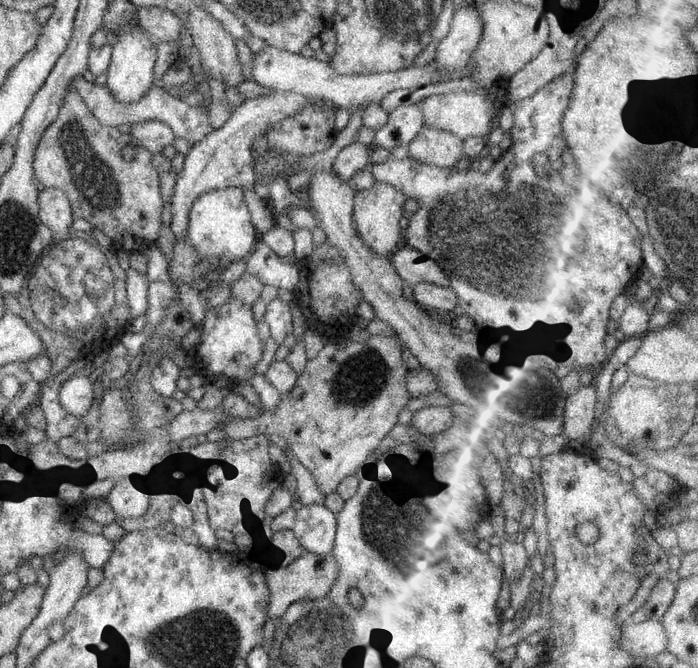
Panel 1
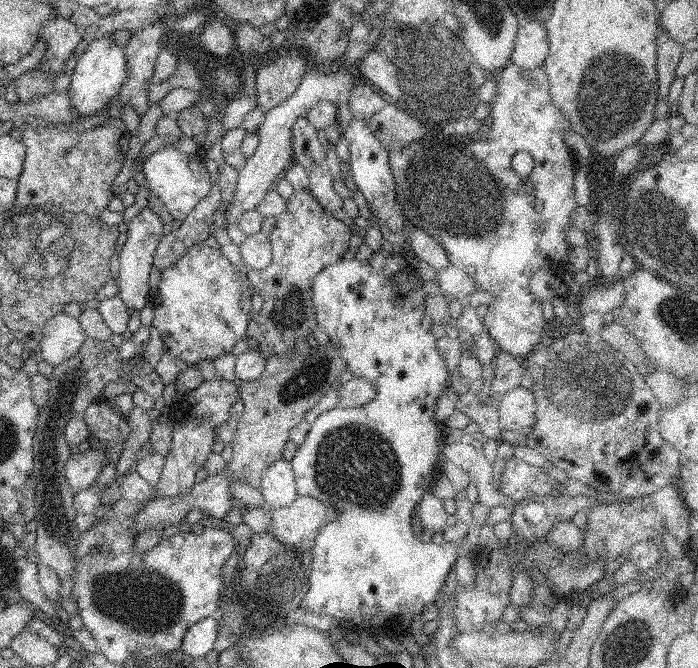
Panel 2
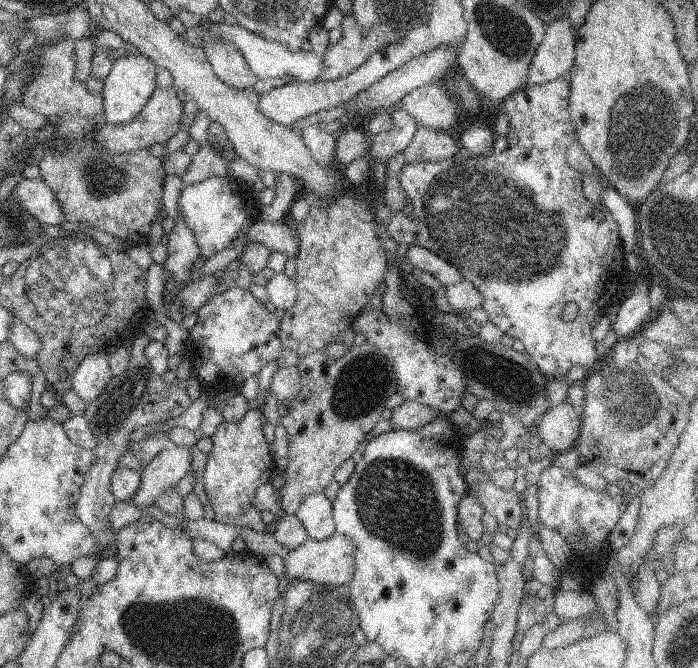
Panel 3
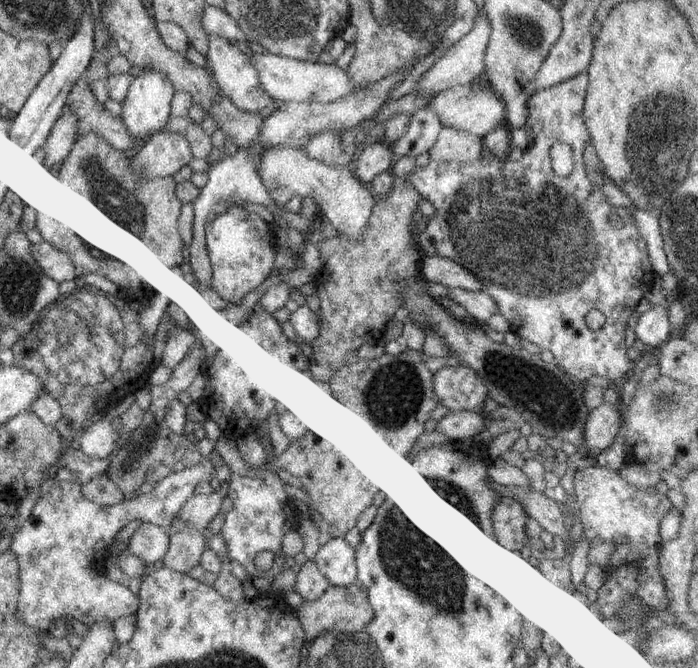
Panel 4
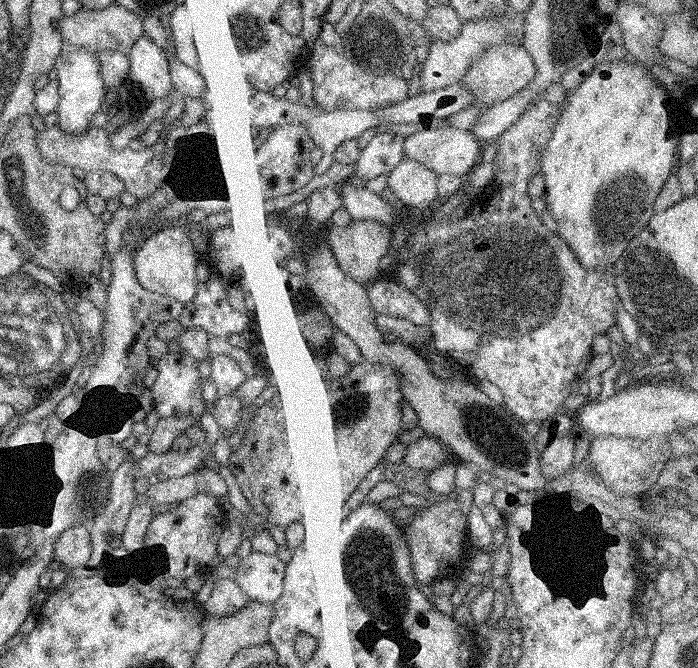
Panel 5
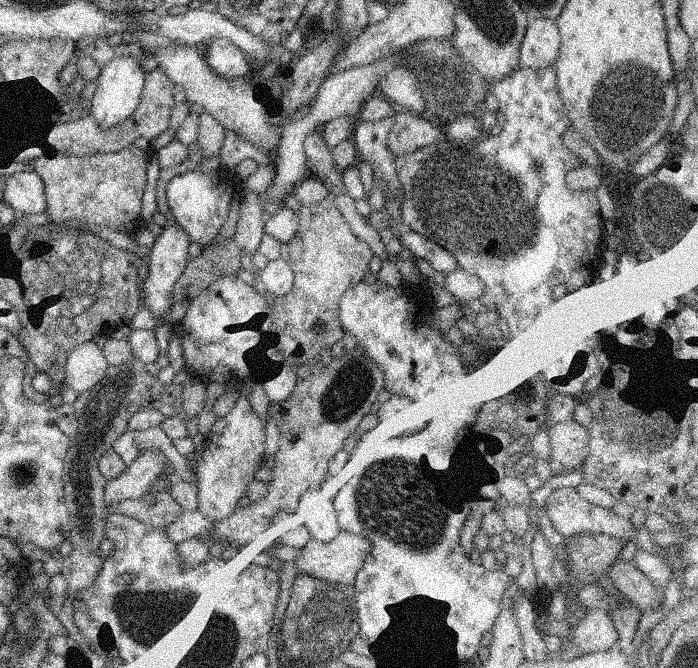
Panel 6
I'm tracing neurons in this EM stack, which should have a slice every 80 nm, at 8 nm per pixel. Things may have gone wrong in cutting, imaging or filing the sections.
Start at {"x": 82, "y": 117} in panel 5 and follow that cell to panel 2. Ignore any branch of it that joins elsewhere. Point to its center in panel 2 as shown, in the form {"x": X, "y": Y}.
{"x": 100, "y": 75}

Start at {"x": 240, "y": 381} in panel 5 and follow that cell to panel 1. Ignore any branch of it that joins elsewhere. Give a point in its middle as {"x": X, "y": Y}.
{"x": 279, "y": 318}

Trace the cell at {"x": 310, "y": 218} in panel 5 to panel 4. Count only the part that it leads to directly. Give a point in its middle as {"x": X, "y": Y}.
{"x": 372, "y": 160}

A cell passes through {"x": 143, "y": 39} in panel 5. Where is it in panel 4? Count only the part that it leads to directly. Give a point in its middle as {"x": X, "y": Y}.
{"x": 233, "y": 72}

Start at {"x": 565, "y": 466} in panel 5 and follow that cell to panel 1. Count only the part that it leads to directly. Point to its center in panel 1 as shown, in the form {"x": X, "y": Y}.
{"x": 579, "y": 410}

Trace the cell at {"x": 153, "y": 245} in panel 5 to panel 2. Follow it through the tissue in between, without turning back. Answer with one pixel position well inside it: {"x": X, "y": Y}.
{"x": 181, "y": 182}

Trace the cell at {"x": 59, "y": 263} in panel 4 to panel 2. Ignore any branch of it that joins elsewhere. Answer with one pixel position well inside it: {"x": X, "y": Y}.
{"x": 5, "y": 157}

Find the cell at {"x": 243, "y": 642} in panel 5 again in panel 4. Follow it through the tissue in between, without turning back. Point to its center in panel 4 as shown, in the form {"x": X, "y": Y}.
{"x": 347, "y": 610}

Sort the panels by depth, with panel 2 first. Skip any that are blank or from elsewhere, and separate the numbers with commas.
2, 6, 3, 4, 1, 5

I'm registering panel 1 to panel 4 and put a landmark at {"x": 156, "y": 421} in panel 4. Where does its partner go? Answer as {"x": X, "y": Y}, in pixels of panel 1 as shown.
{"x": 140, "y": 375}

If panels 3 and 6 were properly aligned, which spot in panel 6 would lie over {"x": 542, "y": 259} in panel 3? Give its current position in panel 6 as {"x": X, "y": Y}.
{"x": 529, "y": 243}

